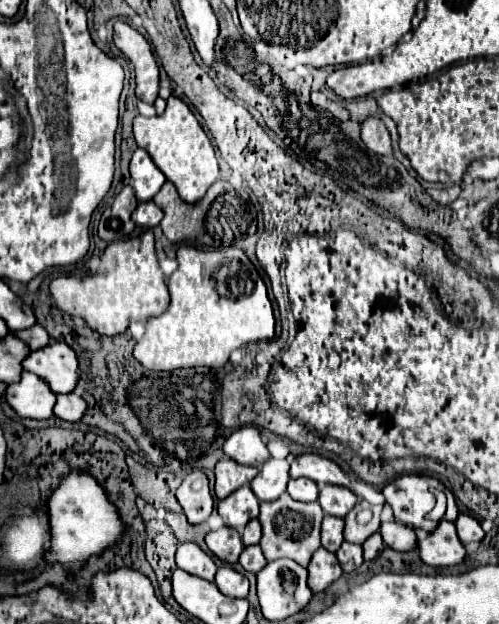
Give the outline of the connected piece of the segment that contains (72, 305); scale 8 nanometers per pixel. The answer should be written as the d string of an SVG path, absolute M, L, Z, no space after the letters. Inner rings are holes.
M151 230L141 236L111 242L101 254L101 264L95 272L55 278L49 284L49 292L61 310L85 318L87 324L103 336L121 334L131 322L159 316L169 306L169 292L157 262Z

